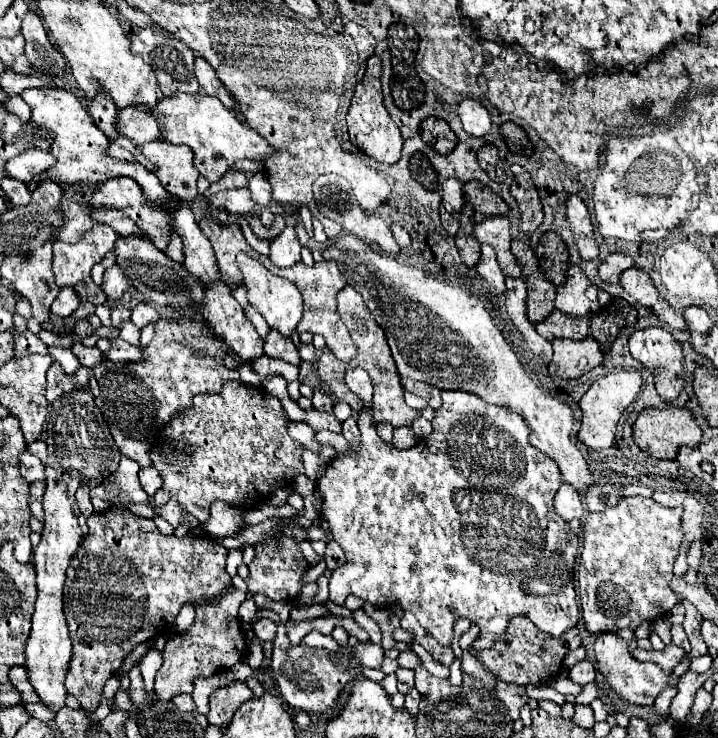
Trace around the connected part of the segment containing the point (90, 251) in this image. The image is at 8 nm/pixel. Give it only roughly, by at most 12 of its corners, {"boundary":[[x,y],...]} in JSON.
{"boundary":[[94,223],[74,245],[54,243],[54,275],[74,287],[114,247],[116,233]]}

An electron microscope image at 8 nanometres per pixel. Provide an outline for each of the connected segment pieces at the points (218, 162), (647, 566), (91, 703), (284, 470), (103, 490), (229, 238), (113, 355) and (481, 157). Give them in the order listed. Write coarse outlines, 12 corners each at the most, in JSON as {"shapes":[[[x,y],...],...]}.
{"shapes":[[[216,97],[160,99],[162,139],[188,145],[210,183],[272,147]],[[626,497],[582,521],[588,633],[666,615],[682,507]],[[94,513],[72,557],[66,689],[98,707],[136,645],[232,583],[228,549]],[[242,381],[192,397],[152,445],[198,521],[304,473],[280,399]],[[120,457],[118,469],[90,491],[110,505],[148,503],[138,463]],[[202,219],[200,229],[210,239],[218,267],[230,289],[242,281],[234,261],[258,253],[246,243],[236,223],[222,225]],[[114,339],[104,355],[108,361],[140,359],[144,347]],[[484,145],[478,151],[478,163],[496,167],[498,149]]]}

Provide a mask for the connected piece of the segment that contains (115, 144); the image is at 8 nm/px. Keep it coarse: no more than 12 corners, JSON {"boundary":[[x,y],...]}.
{"boundary":[[118,135],[108,143],[112,159],[140,163],[152,171],[152,163],[140,155],[130,139]]}

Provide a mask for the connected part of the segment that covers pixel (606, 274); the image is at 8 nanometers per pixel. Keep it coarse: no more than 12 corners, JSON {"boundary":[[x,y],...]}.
{"boundary":[[610,253],[598,265],[598,277],[618,283],[622,271],[632,267],[624,253]]}

